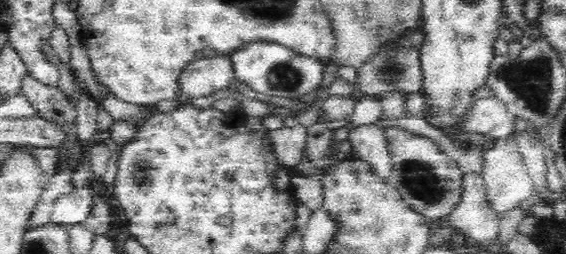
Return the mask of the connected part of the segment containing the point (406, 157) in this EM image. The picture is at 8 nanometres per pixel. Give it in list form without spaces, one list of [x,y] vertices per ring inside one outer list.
[[[386,128],[385,136],[392,167],[387,183],[398,190],[401,197],[429,222],[439,222],[454,210],[462,196],[462,170],[456,160],[440,151],[432,139],[406,129]]]

